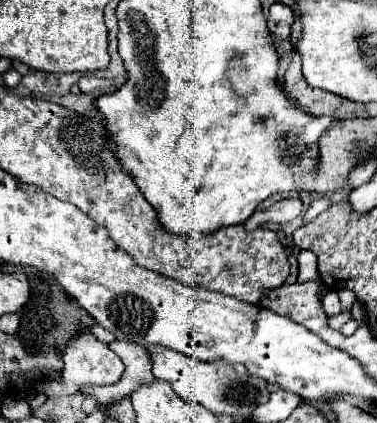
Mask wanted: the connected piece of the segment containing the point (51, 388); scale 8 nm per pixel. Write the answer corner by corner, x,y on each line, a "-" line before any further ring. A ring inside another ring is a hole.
83,331
79,333
73,341
67,343
67,347
63,349
63,381
61,383
41,383
41,391
45,395
75,395
79,391
79,387
83,385
113,385
121,379
125,365
123,361
101,341
97,341
93,337
91,331

